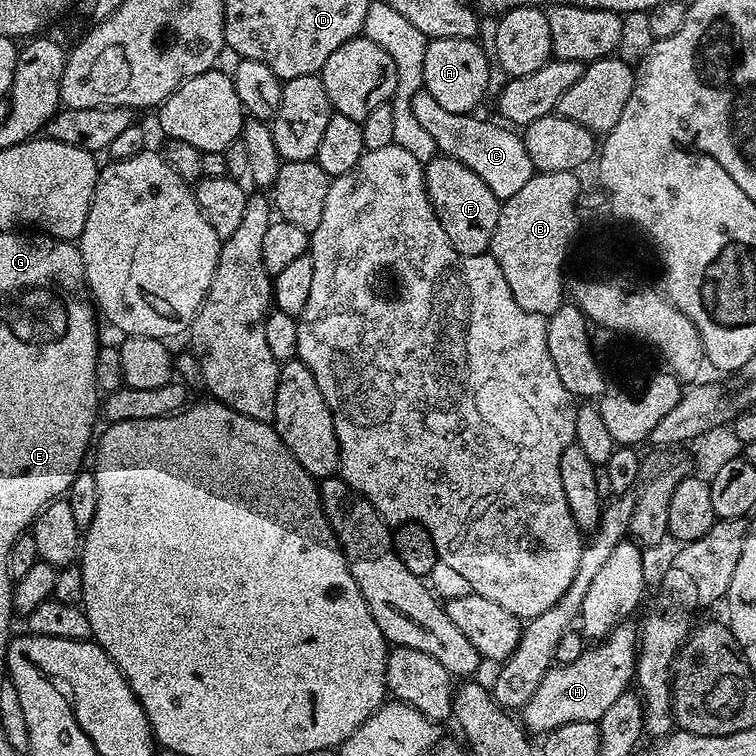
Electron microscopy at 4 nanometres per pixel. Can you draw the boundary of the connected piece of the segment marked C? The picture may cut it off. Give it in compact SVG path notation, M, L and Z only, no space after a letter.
M424 89L414 94L410 108L426 134L434 139L437 151L454 157L468 169L474 170L497 198L507 195L506 186L517 188L525 185L535 173L530 156L526 152L523 137L511 127L497 121L494 123L478 120L478 116L474 114L454 115L452 111L443 109L435 101L434 96Z

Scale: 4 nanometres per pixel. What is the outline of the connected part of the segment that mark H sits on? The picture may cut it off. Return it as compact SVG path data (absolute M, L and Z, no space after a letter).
M632 622L619 624L602 642L585 647L581 656L574 658L569 664L556 664L548 669L548 673L538 682L538 690L526 702L522 709L522 724L529 733L547 734L558 726L566 726L566 722L598 722L604 713L620 695L629 691L636 674L636 658L638 655L638 628Z

